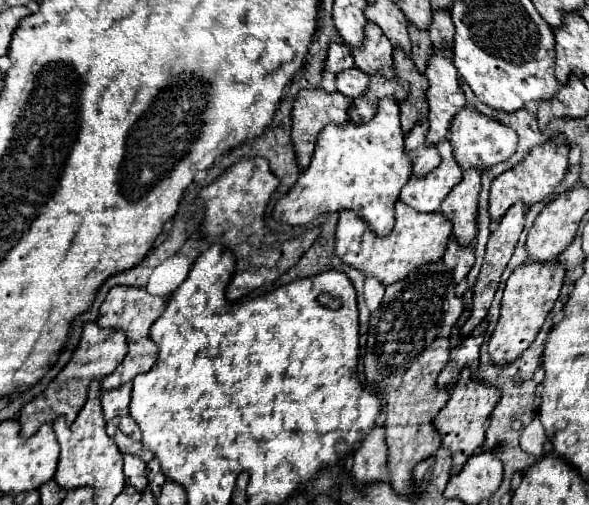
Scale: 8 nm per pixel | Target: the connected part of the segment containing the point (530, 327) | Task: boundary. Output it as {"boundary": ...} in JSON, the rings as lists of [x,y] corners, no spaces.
{"boundary":[[[525,262],[509,276],[503,290],[501,314],[487,344],[491,362],[495,366],[505,366],[517,360],[531,346],[531,342],[535,340],[537,332],[541,330],[547,314],[551,312],[559,296],[559,290],[563,286],[563,276],[565,276],[565,268],[555,262],[543,264],[543,266],[539,266],[539,262]]]}

